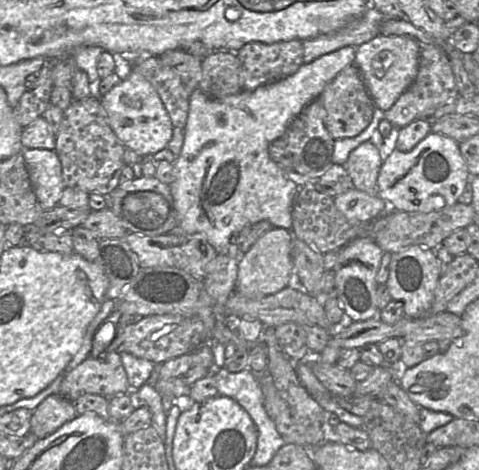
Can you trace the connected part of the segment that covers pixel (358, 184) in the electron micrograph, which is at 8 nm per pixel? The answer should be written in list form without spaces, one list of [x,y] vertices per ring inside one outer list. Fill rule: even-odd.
[[[366,141],[355,148],[343,165],[353,186],[369,195],[378,195],[378,176],[382,166],[379,149]]]

